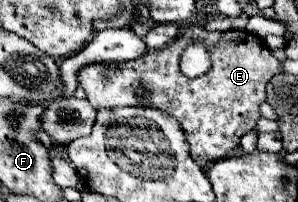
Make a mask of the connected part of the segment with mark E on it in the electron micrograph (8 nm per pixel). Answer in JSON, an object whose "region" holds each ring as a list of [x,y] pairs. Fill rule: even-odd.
{"region":[[[193,26],[169,46],[147,52],[133,62],[119,66],[95,64],[83,68],[83,72],[79,72],[79,86],[85,88],[87,100],[97,110],[141,106],[155,108],[177,118],[191,146],[191,158],[205,168],[223,156],[227,158],[239,146],[241,136],[255,128],[259,119],[259,104],[265,100],[265,86],[279,72],[281,62],[255,34],[245,30],[205,32],[199,26]],[[189,44],[205,44],[207,52],[211,52],[209,56],[213,66],[201,78],[187,78],[179,68],[181,50]]]}

